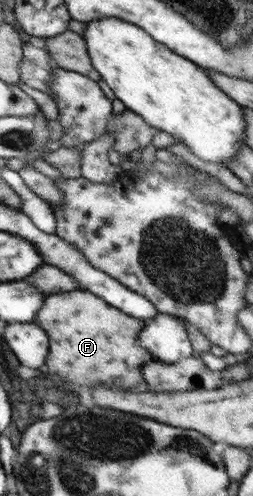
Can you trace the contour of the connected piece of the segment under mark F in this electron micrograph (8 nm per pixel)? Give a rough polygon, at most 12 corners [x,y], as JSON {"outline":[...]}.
{"outline":[[78,288],[45,295],[48,374],[134,388],[142,320]]}

